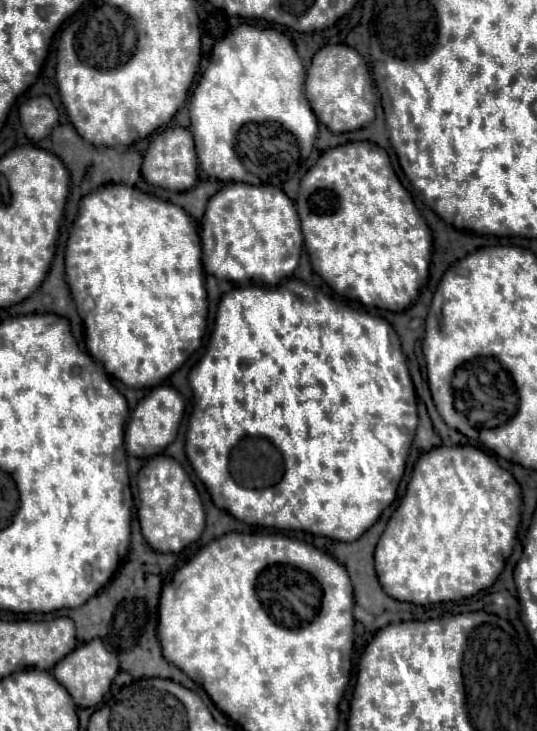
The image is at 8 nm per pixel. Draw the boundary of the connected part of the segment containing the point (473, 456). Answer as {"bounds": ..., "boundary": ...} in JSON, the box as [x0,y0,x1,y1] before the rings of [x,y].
{"bounds":[374,445,520,605],"boundary":[[[472,445],[430,449],[416,461],[406,493],[376,545],[374,561],[382,589],[398,601],[428,605],[466,599],[492,587],[506,559],[512,555],[520,523],[520,505],[520,485],[510,471],[502,469],[484,451]]]}

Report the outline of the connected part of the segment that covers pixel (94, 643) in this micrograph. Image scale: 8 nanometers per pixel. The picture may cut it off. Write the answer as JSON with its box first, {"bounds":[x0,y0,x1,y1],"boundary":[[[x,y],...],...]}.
{"bounds":[52,639,118,707],"boundary":[[[92,639],[88,643],[82,643],[74,649],[74,653],[68,653],[58,665],[54,665],[52,675],[66,687],[66,691],[72,695],[74,703],[80,707],[94,707],[96,703],[102,701],[104,693],[110,689],[112,679],[118,673],[118,659],[106,651],[100,639]]]}

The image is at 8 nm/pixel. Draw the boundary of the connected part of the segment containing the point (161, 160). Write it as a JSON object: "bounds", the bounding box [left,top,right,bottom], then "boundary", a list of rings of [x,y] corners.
{"bounds":[142,127,198,191],"boundary":[[[170,127],[170,129],[154,135],[146,149],[146,155],[144,155],[142,175],[154,187],[162,187],[162,189],[170,189],[170,191],[192,189],[198,181],[198,157],[194,153],[192,133],[186,127]]]}

